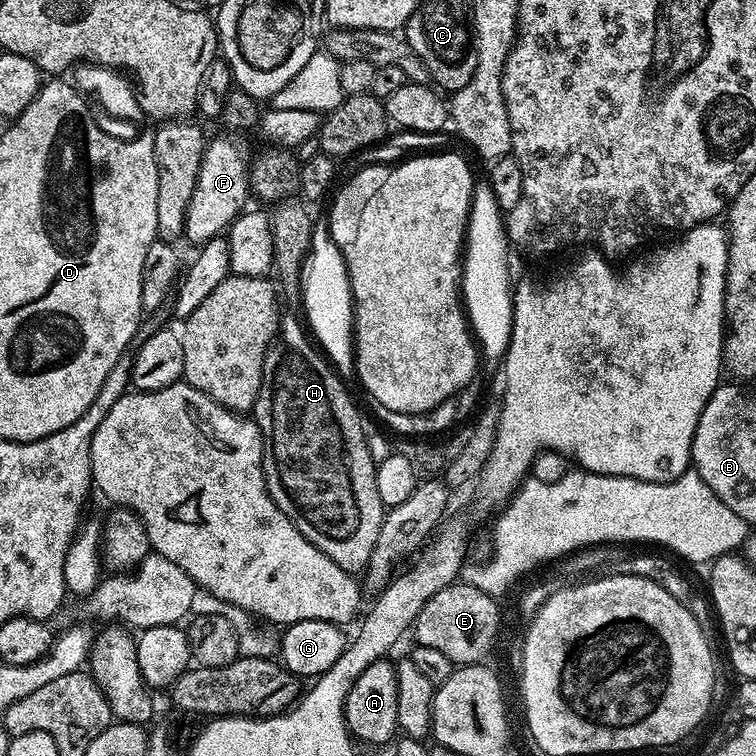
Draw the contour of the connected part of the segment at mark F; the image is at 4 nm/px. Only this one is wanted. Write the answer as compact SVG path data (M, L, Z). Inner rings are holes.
M231 135L220 136L209 143L204 150L202 166L198 170L198 182L186 210L184 236L192 239L196 246L205 244L210 238L221 235L228 225L245 211L247 200L250 200L250 155L243 139ZM236 139L236 140L231 140Z

